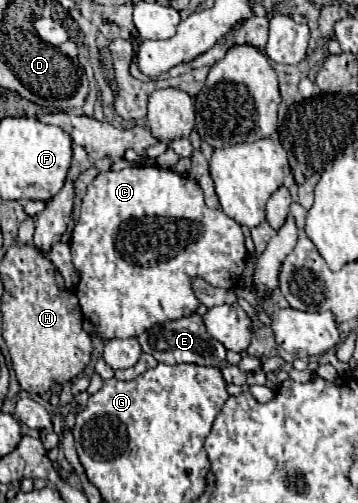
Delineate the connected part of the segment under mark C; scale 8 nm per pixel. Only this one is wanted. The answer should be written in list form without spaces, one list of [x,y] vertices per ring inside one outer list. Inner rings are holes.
[[[130,166],[100,172],[90,182],[82,200],[70,250],[72,262],[80,272],[80,284],[76,288],[80,308],[86,320],[92,322],[96,336],[104,340],[134,338],[156,324],[190,316],[200,306],[200,300],[190,288],[192,276],[202,276],[208,284],[230,290],[246,266],[246,246],[240,224],[220,208],[208,208],[194,180],[160,166]]]

